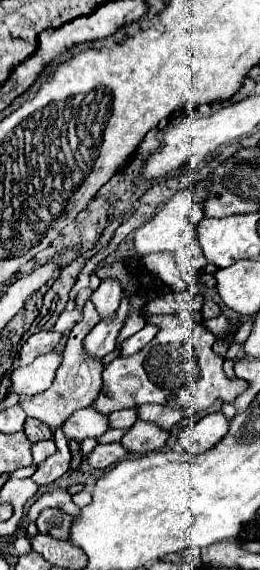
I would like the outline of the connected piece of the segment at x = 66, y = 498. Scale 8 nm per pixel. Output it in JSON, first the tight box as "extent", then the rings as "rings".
{"extent":[25,487,79,523],"rings":[[[57,487],[57,489],[51,489],[51,491],[43,493],[43,495],[29,507],[29,511],[27,511],[27,521],[25,521],[25,523],[33,523],[33,521],[39,517],[39,513],[41,513],[43,509],[47,509],[47,507],[61,509],[61,511],[65,511],[65,513],[69,513],[69,515],[77,515],[77,513],[79,513],[79,507],[73,503],[72,496],[67,489]]]}

